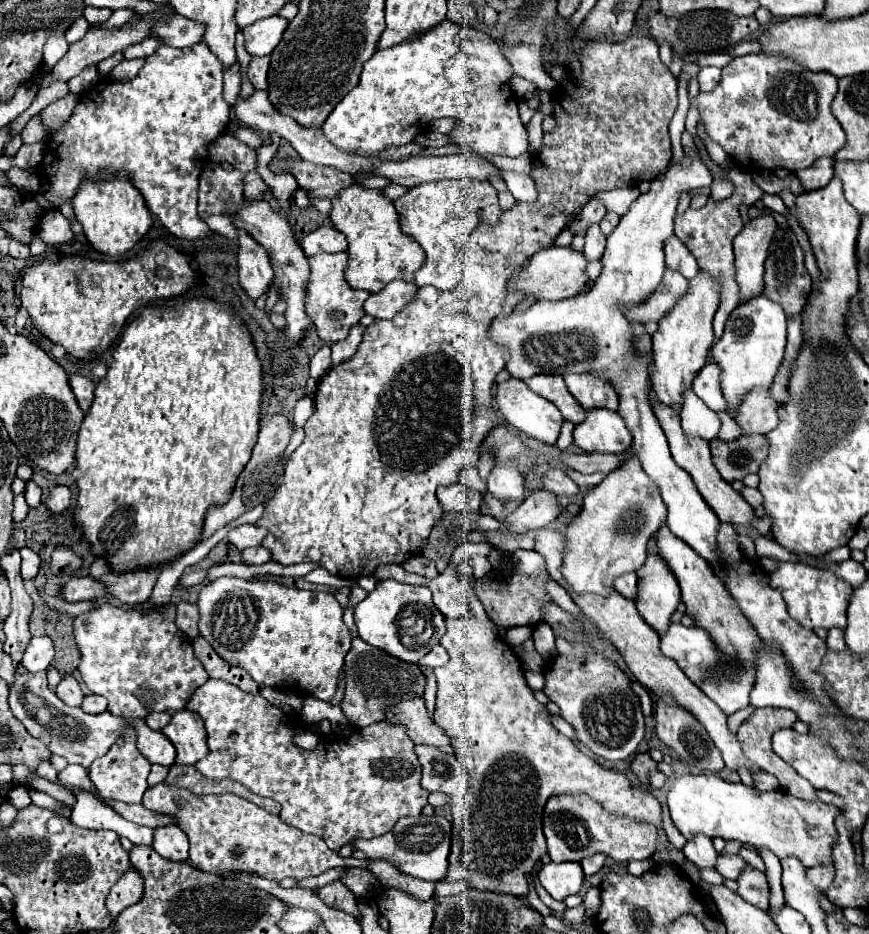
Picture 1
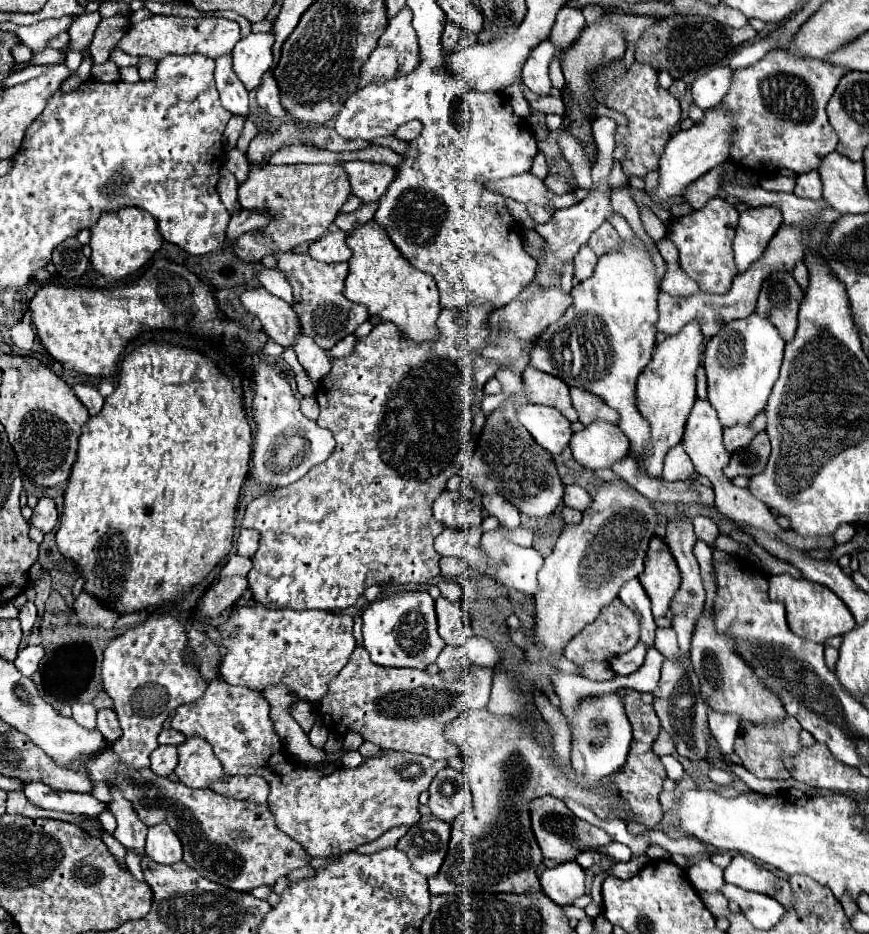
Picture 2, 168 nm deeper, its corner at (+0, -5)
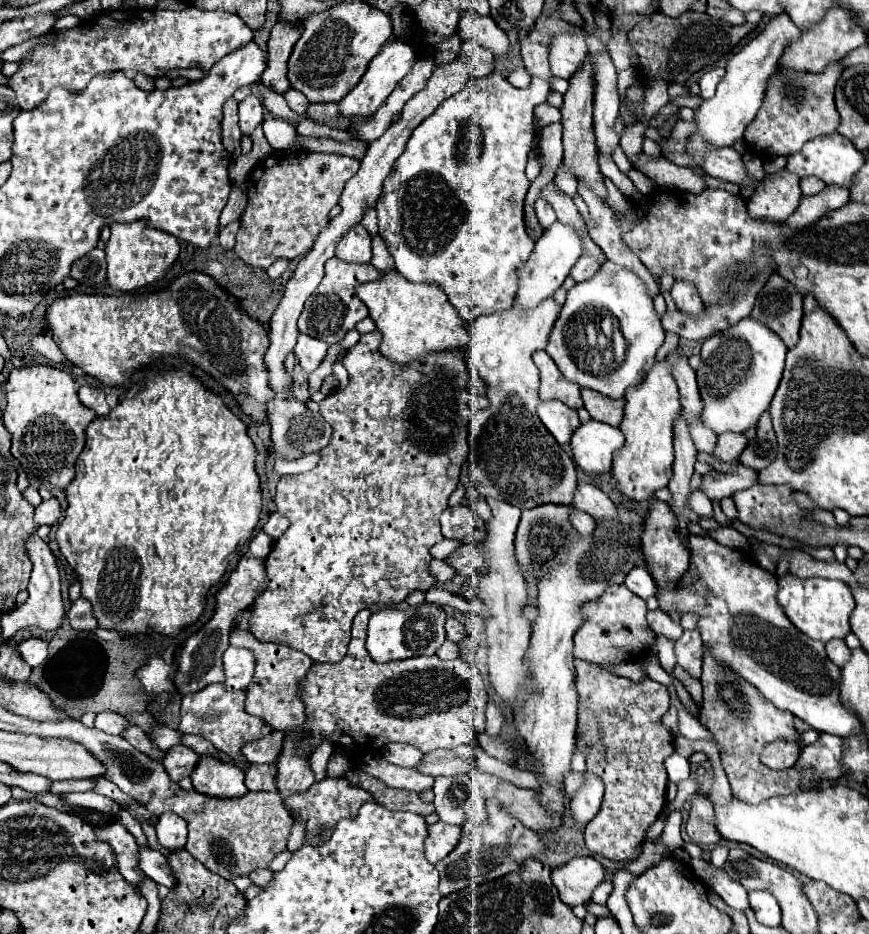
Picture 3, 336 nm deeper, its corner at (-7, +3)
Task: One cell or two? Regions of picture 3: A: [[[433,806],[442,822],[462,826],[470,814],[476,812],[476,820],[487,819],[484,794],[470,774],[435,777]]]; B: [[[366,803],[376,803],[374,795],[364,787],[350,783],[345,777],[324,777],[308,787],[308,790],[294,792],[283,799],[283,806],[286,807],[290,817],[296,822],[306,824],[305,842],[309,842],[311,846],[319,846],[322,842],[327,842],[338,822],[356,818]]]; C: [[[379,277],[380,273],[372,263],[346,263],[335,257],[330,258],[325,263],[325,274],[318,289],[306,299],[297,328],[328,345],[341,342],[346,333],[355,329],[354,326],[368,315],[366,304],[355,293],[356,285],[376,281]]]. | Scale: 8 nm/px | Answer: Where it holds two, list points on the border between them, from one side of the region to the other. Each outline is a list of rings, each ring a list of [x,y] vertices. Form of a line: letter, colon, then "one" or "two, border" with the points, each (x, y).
A: one
B: one
C: one

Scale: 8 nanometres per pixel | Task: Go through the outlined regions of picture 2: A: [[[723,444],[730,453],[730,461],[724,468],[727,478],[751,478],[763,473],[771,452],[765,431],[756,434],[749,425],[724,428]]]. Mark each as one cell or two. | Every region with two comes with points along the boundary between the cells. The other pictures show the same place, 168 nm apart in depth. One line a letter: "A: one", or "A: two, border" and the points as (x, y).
A: two, border (756, 434), (747, 445), (737, 448), (730, 453)

